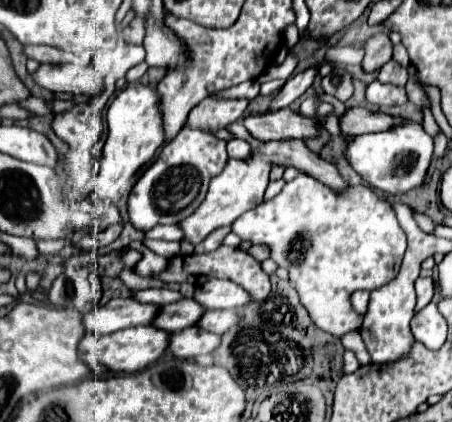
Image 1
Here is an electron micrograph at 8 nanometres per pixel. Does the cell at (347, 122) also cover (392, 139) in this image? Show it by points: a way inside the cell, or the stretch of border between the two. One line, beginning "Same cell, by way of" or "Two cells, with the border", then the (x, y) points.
Two cells, with the border (355, 136), (360, 136), (361, 134), (386, 132), (387, 130), (395, 129), (397, 126), (404, 125), (404, 123), (407, 120)

